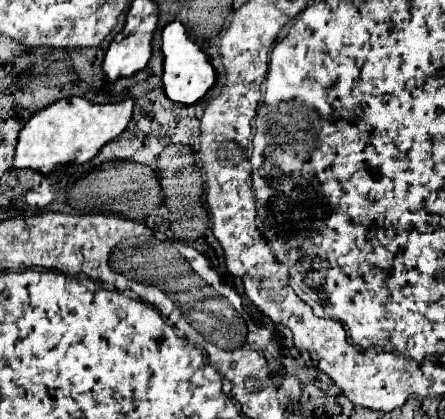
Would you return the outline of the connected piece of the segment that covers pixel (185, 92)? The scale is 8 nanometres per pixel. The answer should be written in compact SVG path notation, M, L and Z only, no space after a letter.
M172 22L162 32L162 52L164 52L164 90L166 96L180 104L196 104L206 96L206 92L216 84L216 70L204 50L190 38L188 30L180 22Z

